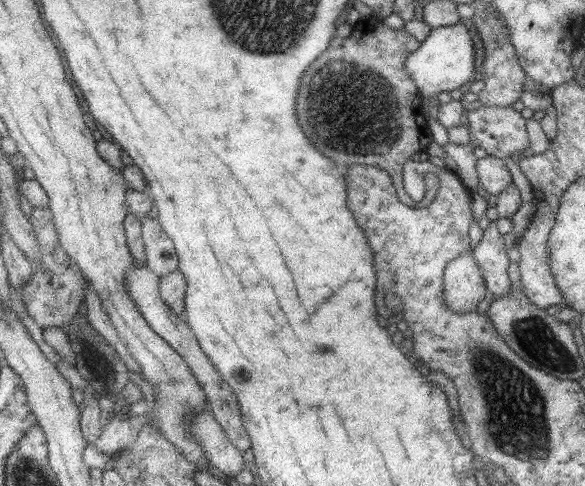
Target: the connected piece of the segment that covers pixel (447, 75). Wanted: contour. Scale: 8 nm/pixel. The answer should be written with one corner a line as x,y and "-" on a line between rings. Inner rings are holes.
460,22
431,28
430,33
419,42
419,47
408,54
404,72
419,90
422,99
435,97
440,92
451,92
468,81
473,81
474,52
472,40
464,24

